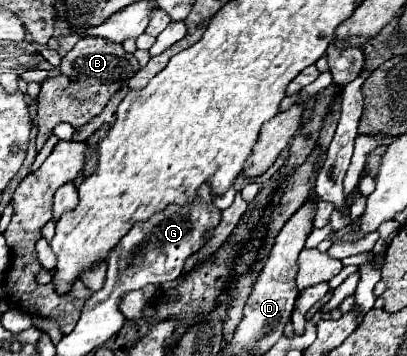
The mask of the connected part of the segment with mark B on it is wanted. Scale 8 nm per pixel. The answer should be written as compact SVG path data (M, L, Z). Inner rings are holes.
M85 36L81 38L71 52L67 52L61 60L59 66L59 76L47 78L41 84L41 92L37 96L39 100L39 110L35 118L37 126L37 138L35 138L35 148L37 152L43 148L45 140L51 136L53 126L57 122L69 122L75 128L85 126L91 118L99 116L105 104L111 100L111 96L129 80L137 74L139 64L133 54L127 54L123 46L111 44L109 40ZM75 76L75 80L71 80Z

